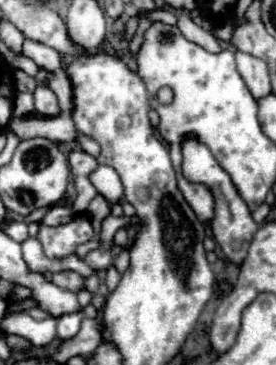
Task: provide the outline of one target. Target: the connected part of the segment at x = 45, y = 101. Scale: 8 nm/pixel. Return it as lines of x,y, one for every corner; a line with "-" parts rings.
38,87
34,91
34,109
42,117
54,117
60,113
58,99
50,87

